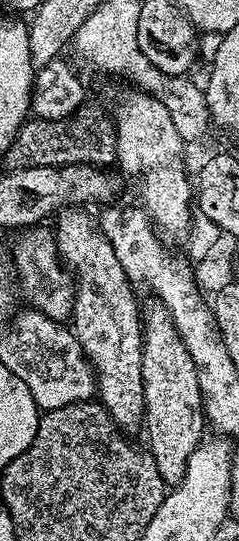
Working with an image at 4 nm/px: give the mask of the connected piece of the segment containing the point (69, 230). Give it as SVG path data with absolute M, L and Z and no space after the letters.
M66 209L57 216L60 247L76 280L72 330L94 369L97 398L114 424L127 436L134 437L137 431L139 434L143 430L146 417L146 382L142 372L144 319L140 313L138 316L135 284L124 273L116 249L112 249L99 224L90 220L88 212L86 209Z

